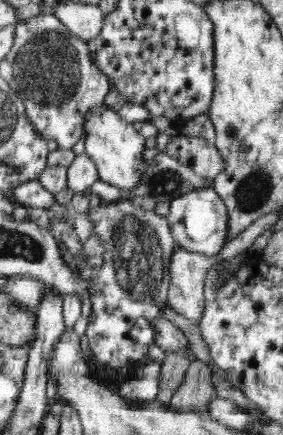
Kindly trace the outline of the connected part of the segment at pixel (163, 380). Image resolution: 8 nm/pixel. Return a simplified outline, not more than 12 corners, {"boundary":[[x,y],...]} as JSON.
{"boundary":[[167,352],[160,367],[156,402],[171,409],[189,364]]}

